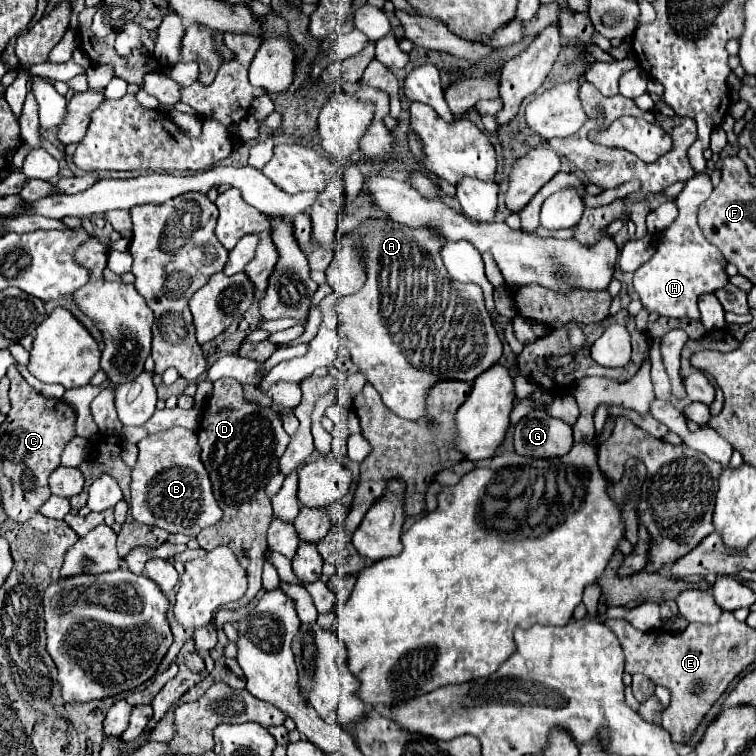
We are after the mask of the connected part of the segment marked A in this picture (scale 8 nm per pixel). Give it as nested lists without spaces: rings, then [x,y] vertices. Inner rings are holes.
[[[367,217],[359,223],[361,231],[363,231],[363,237],[359,241],[359,251],[361,251],[361,259],[365,263],[365,273],[367,273],[367,281],[365,285],[353,293],[353,295],[347,295],[347,297],[341,297],[337,299],[337,315],[339,315],[339,339],[341,339],[341,347],[349,351],[349,357],[351,361],[359,367],[359,371],[365,375],[367,383],[371,383],[383,403],[399,417],[403,419],[409,419],[409,421],[417,421],[421,417],[427,415],[427,393],[429,389],[439,383],[439,381],[465,381],[465,383],[473,383],[473,379],[477,375],[481,375],[483,371],[487,371],[491,365],[495,365],[501,357],[501,339],[491,323],[491,317],[485,309],[485,303],[483,303],[483,291],[479,285],[473,285],[473,283],[461,283],[461,281],[455,281],[455,279],[449,279],[449,273],[447,269],[443,267],[443,261],[441,261],[441,249],[445,245],[445,237],[443,235],[437,235],[435,231],[429,231],[429,229],[423,229],[423,227],[409,227],[409,225],[403,225],[403,223],[397,223],[393,221],[391,217]]]

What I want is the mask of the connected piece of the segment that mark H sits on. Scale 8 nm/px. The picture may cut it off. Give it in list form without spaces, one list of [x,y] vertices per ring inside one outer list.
[[[695,173],[685,183],[685,189],[675,199],[679,207],[679,217],[657,235],[657,249],[653,259],[635,271],[635,291],[649,311],[657,311],[665,317],[701,319],[697,309],[699,295],[715,293],[717,289],[727,285],[729,277],[725,273],[725,257],[721,255],[721,251],[717,251],[715,245],[705,239],[697,223],[697,211],[701,203],[711,195],[711,189],[713,187],[707,173]]]

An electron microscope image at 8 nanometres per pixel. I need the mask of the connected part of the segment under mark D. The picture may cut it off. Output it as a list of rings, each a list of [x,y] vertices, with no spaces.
[[[219,379],[213,383],[213,395],[201,411],[201,425],[197,435],[201,445],[201,461],[209,471],[215,499],[223,509],[223,519],[211,527],[205,527],[195,539],[205,551],[213,551],[217,545],[227,545],[233,549],[239,563],[247,571],[249,591],[245,593],[247,601],[233,603],[229,609],[245,607],[253,603],[261,591],[267,527],[273,515],[271,499],[265,495],[265,485],[271,475],[279,471],[279,459],[287,449],[289,435],[281,425],[281,415],[271,407],[261,407],[247,401],[241,383],[235,379]]]

